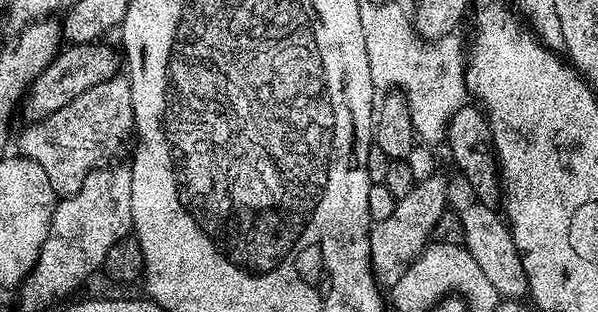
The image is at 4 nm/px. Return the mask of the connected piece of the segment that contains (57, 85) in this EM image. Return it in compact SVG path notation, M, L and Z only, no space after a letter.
M104 41L73 43L65 46L56 52L54 61L50 61L50 65L46 65L46 69L42 69L34 77L32 84L25 91L22 100L25 120L44 119L62 105L74 101L74 97L78 97L78 93L86 93L86 89L94 89L94 85L112 79L121 70L121 67L122 59L117 48L115 51L114 48L107 47Z

